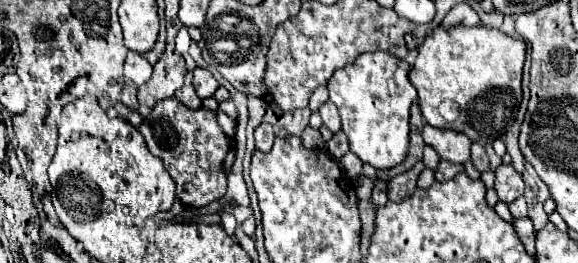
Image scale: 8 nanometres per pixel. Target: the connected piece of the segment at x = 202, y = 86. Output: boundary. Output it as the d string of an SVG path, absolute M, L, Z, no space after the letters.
M197 67L197 69L193 71L193 87L195 87L195 91L197 91L197 97L199 97L199 99L205 99L205 97L211 97L219 85L217 85L217 81L215 81L215 77L211 75L209 69Z

